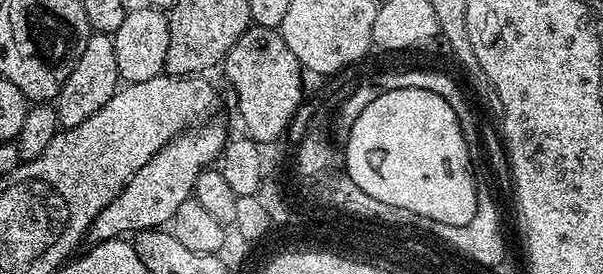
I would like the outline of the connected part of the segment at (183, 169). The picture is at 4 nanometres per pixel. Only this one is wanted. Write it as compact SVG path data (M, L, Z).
M201 122L189 127L180 133L162 150L130 178L130 182L94 218L94 222L88 227L87 239L92 242L101 240L114 240L127 237L129 234L144 232L147 228L158 228L167 225L172 215L192 196L192 187L196 184L198 174L204 169L215 165L220 159L220 153L224 150L226 135L220 124L208 124L212 122Z

